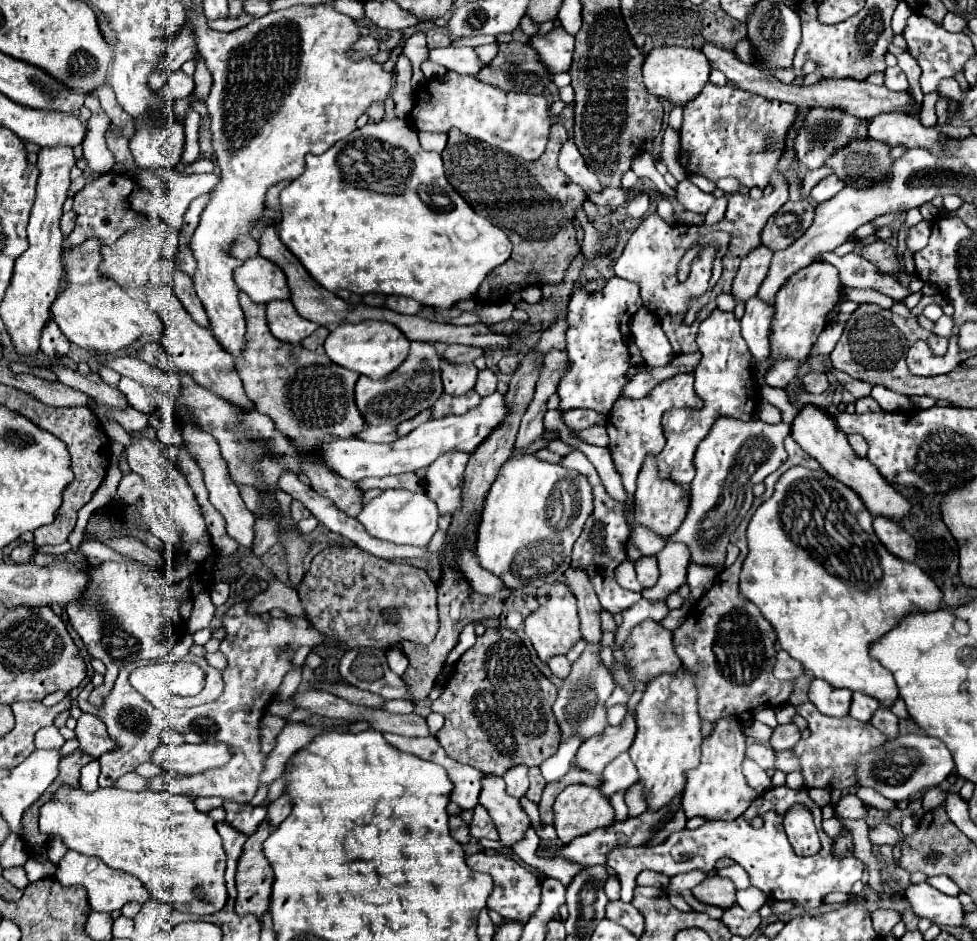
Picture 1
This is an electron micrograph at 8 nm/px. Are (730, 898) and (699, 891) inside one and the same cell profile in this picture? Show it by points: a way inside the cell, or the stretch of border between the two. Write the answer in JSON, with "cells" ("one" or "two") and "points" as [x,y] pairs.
{"cells":"one","points":[[715,890]]}

